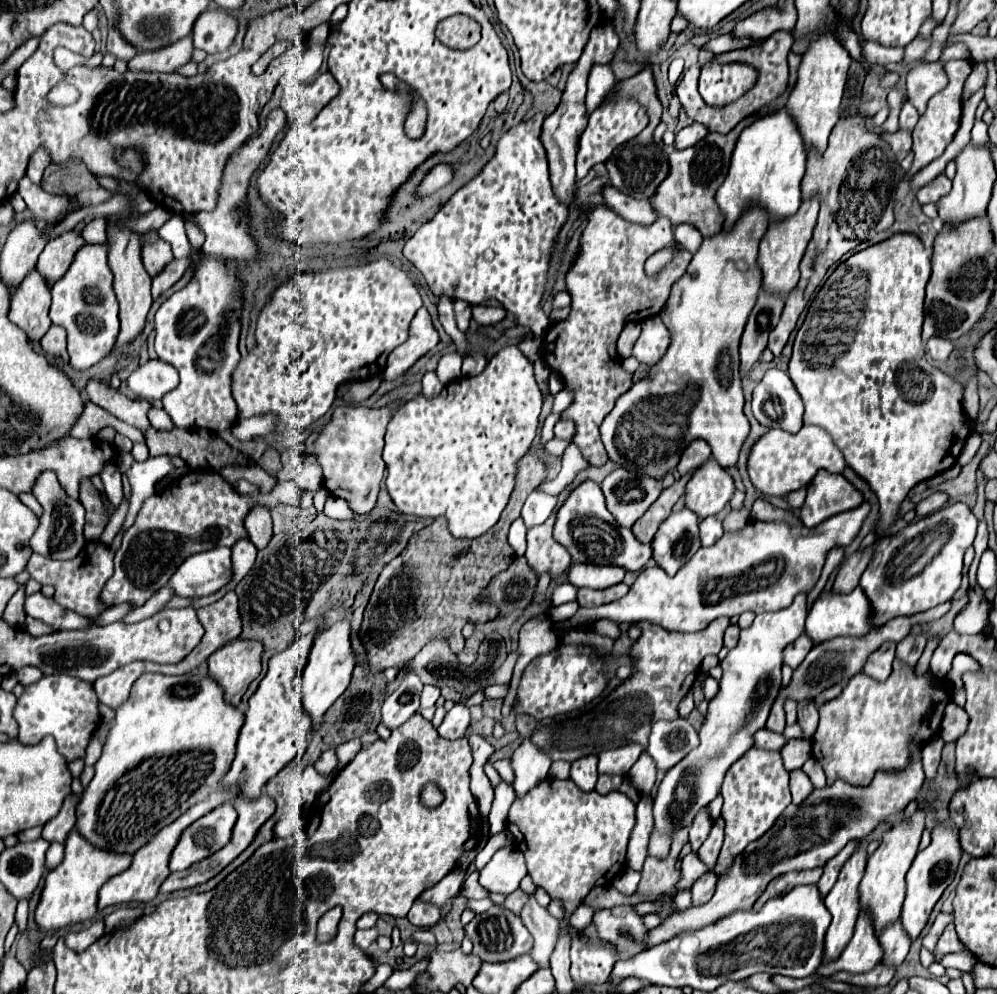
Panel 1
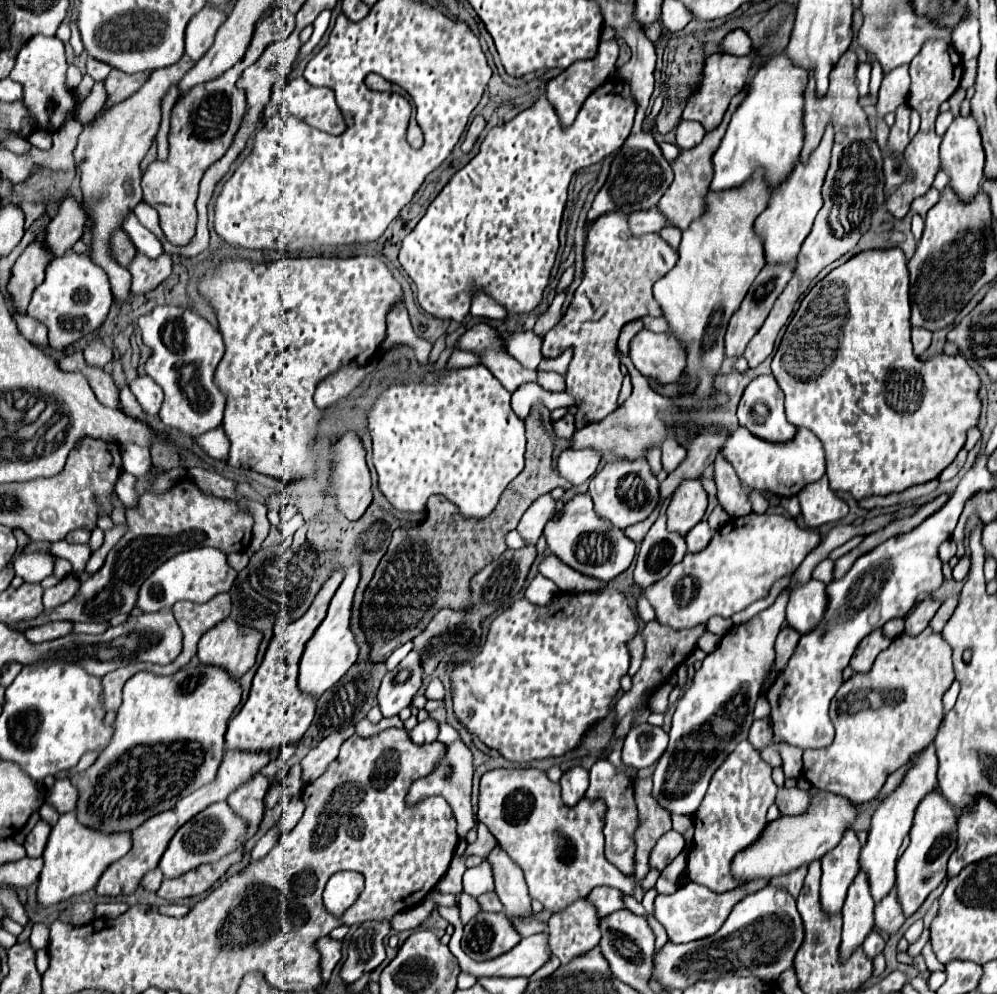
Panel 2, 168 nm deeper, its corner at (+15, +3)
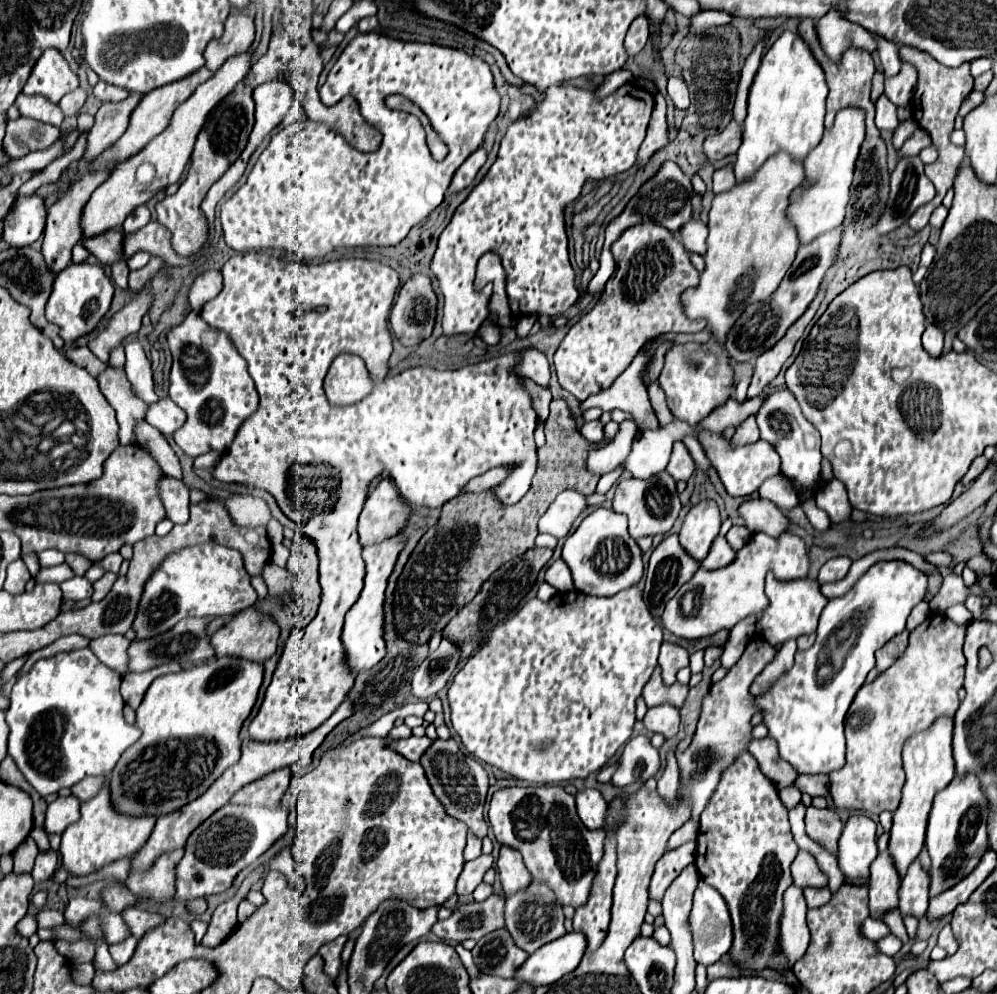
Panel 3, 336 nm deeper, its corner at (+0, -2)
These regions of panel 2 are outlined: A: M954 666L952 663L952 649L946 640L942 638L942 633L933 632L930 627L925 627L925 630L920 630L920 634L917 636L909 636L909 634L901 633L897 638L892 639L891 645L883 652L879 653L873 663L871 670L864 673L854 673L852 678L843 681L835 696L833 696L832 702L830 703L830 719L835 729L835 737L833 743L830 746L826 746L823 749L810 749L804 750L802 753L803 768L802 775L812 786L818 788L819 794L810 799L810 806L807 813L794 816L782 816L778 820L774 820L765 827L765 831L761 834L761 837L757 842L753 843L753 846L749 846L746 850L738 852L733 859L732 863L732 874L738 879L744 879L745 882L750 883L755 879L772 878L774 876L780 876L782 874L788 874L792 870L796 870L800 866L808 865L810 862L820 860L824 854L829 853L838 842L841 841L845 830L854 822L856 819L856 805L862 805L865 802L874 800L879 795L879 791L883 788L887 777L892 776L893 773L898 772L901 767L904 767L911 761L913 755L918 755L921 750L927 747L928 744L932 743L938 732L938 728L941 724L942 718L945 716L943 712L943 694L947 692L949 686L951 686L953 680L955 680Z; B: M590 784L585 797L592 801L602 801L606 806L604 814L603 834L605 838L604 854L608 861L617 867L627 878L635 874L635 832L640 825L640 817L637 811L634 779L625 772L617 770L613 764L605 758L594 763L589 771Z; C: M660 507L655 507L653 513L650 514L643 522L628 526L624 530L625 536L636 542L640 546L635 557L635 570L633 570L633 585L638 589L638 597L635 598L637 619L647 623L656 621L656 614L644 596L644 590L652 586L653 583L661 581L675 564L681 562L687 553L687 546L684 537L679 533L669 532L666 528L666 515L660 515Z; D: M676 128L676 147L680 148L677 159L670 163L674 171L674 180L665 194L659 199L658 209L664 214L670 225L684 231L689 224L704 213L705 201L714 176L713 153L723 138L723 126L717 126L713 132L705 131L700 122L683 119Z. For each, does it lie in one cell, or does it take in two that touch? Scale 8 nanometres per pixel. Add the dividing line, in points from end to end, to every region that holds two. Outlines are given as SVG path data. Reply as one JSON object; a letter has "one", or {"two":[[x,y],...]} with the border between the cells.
{"A":{"two":[[821,791],[825,790],[843,795],[855,805]]},"B":"one","C":{"two":[[659,514],[649,529],[639,544]]},"D":{"two":[[706,131],[698,143],[680,151]]}}

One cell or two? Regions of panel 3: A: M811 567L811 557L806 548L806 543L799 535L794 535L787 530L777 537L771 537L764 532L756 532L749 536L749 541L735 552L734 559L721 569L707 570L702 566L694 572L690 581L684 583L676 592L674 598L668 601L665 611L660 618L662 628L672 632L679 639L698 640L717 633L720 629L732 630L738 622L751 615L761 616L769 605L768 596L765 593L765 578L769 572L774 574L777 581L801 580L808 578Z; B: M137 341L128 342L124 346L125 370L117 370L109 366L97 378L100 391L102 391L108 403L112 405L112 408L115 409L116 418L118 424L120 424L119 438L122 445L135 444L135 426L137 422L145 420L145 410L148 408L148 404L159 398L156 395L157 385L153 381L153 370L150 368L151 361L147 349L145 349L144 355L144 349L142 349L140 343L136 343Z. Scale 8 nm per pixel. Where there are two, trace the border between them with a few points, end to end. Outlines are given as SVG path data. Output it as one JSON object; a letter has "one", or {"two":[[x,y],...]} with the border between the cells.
{"A":"one","B":{"two":[[125,370],[124,373],[133,392],[147,404]]}}

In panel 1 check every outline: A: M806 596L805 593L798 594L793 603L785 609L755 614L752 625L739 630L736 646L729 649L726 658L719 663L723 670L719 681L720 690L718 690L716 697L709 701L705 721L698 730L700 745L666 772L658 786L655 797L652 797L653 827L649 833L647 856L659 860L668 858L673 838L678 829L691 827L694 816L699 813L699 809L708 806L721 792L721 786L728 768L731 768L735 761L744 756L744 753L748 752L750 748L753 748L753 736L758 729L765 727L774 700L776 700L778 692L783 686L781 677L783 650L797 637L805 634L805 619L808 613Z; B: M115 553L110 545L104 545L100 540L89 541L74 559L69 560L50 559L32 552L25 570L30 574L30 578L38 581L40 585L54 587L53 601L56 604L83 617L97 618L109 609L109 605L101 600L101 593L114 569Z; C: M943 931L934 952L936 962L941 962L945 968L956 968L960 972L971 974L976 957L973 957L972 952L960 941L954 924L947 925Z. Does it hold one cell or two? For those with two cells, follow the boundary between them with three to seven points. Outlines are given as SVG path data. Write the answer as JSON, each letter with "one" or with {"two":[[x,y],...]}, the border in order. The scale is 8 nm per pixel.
{"A":"one","B":"one","C":{"two":[[968,952],[952,950],[946,953],[940,959],[941,961]]}}

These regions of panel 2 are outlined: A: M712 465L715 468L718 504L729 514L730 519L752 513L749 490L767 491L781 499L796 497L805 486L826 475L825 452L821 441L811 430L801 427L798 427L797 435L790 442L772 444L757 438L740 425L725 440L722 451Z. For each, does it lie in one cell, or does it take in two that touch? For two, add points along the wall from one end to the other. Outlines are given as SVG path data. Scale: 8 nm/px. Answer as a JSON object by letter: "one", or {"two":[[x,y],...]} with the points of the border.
{"A":{"two":[[721,452],[724,459],[734,469],[738,479],[748,490]]}}

